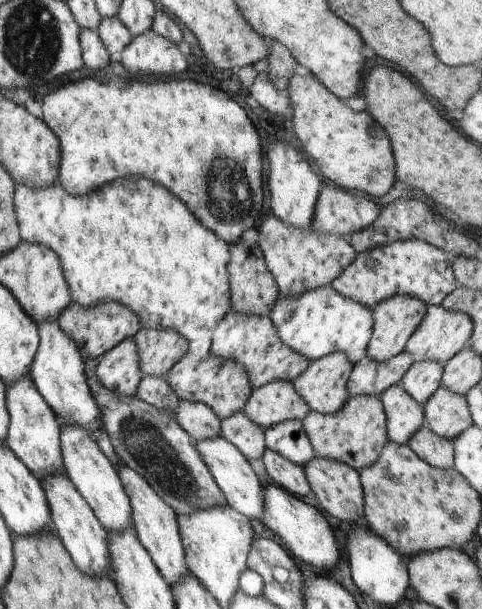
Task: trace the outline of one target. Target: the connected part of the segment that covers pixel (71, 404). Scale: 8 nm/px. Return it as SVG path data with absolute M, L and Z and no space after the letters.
M46 319L38 323L40 327L40 348L34 357L29 374L45 401L49 403L60 422L80 423L94 438L101 451L111 460L116 470L122 464L115 453L107 432L104 430L101 410L88 390L84 378L84 362L80 358L78 345L61 329L57 319Z

